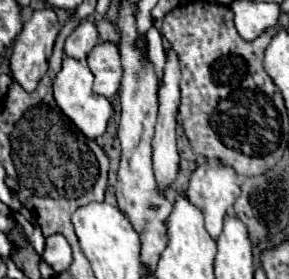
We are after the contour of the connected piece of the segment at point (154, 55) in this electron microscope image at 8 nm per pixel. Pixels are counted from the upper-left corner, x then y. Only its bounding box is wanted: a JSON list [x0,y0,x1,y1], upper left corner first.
[146,28,166,86]

